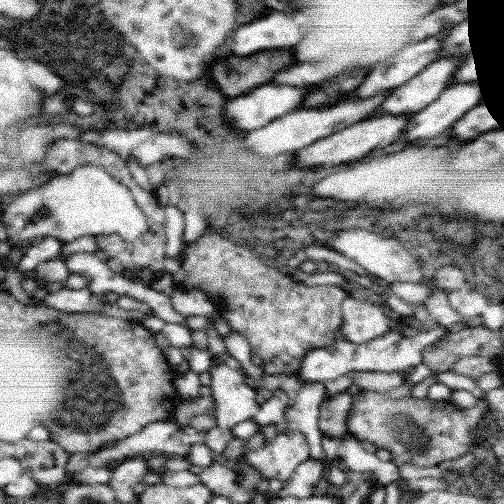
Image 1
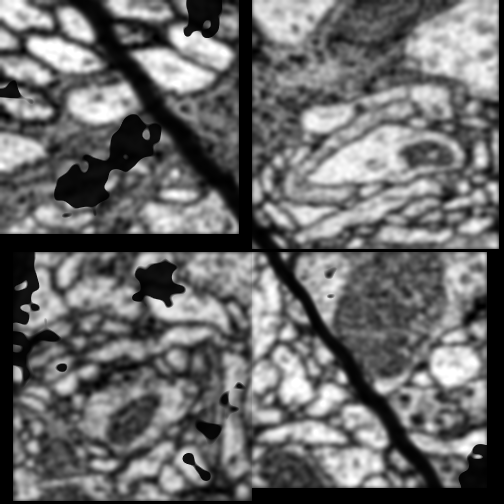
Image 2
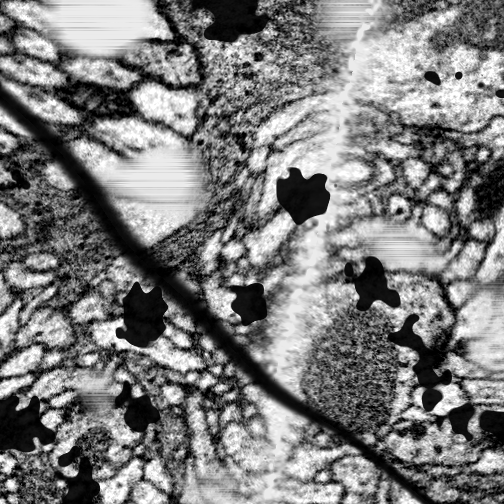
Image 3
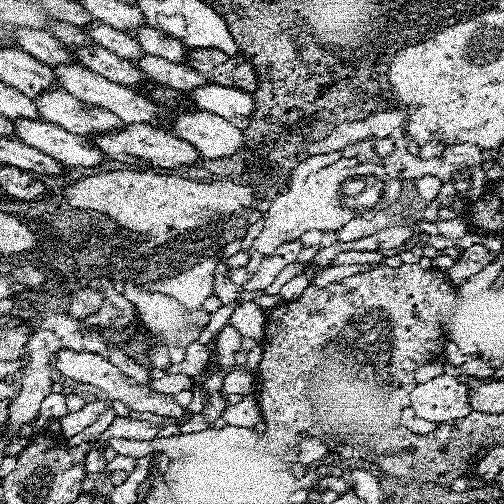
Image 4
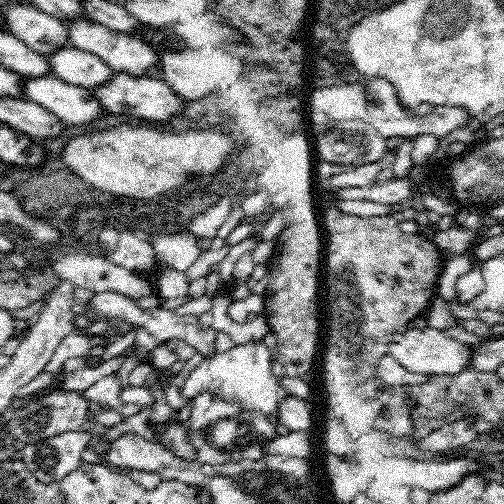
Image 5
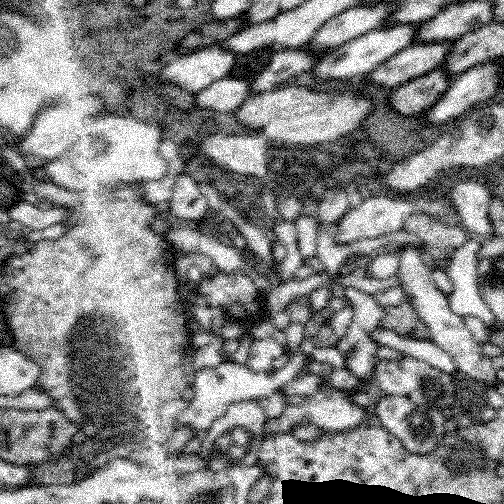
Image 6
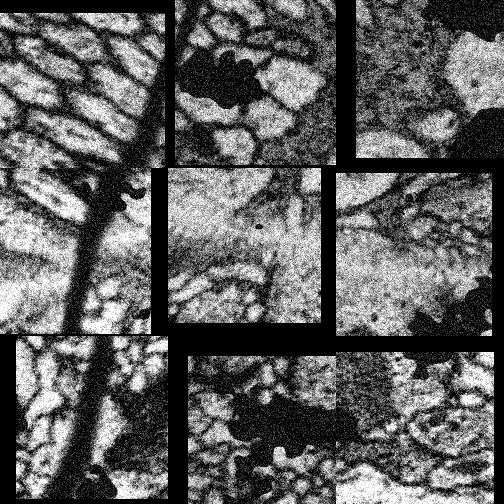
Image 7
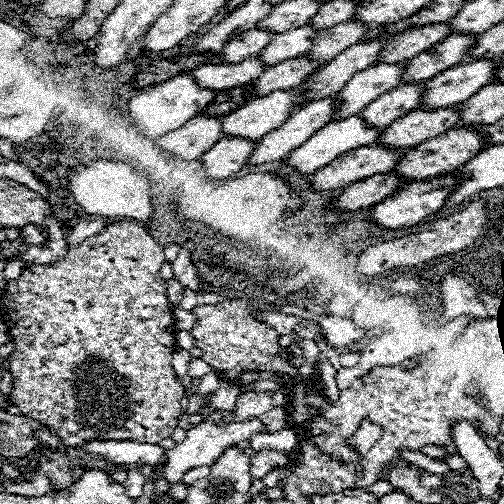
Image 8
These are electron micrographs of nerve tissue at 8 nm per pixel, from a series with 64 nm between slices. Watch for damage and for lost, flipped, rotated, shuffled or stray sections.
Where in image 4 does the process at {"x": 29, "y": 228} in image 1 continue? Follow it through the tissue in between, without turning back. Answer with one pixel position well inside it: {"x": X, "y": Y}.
{"x": 311, "y": 202}

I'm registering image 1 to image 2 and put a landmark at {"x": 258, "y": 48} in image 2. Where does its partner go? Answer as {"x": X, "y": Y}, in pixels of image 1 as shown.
{"x": 198, "y": 80}

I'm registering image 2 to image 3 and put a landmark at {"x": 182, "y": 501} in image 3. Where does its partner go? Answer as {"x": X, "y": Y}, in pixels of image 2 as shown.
{"x": 208, "y": 486}

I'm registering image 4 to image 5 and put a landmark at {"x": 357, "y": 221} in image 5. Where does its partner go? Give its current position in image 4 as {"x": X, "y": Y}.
{"x": 377, "y": 271}

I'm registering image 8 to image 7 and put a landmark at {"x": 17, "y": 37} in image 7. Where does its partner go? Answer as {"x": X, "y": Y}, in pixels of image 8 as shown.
{"x": 482, "y": 31}

